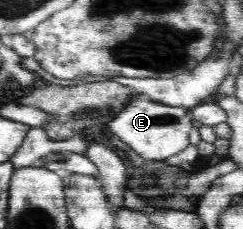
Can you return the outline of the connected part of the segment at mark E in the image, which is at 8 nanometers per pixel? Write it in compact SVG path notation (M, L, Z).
M137 94L107 124L107 137L115 136L117 141L121 140L145 160L164 161L189 146L189 133L194 125L196 123L190 114L190 109L167 106L145 95Z

